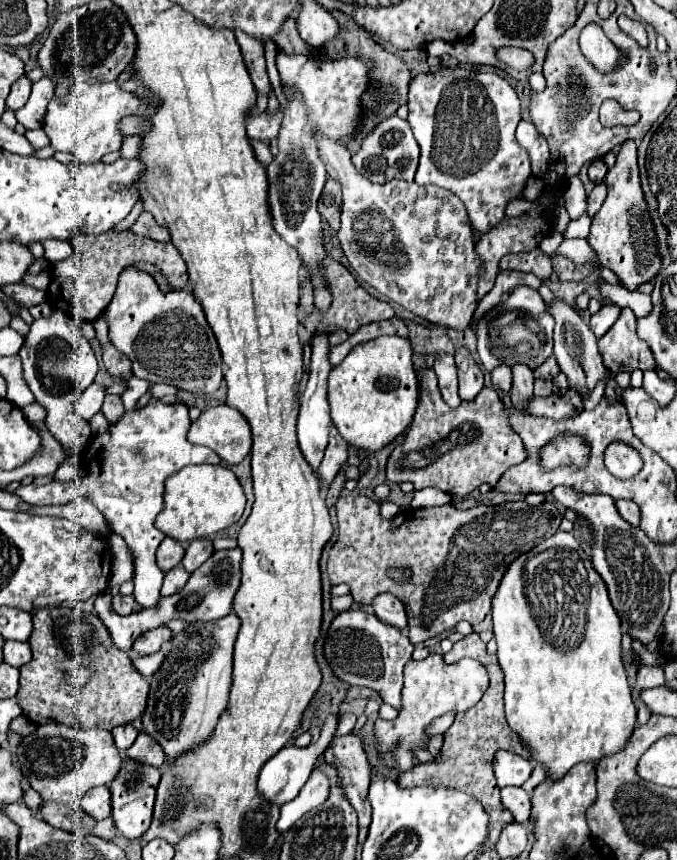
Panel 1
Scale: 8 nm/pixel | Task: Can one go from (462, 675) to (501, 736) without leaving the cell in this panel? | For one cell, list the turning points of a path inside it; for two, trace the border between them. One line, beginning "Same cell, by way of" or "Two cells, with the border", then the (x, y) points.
Two cells, with the border (456, 711), (465, 711), (475, 707), (489, 687), (489, 675), (486, 666), (483, 666), (477, 659), (472, 659), (471, 657), (460, 659)

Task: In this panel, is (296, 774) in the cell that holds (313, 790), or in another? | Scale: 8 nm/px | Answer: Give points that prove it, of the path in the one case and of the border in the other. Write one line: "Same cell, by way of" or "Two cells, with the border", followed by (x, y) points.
Two cells, with the border (281, 806), (298, 796), (300, 789), (306, 784), (316, 765)

